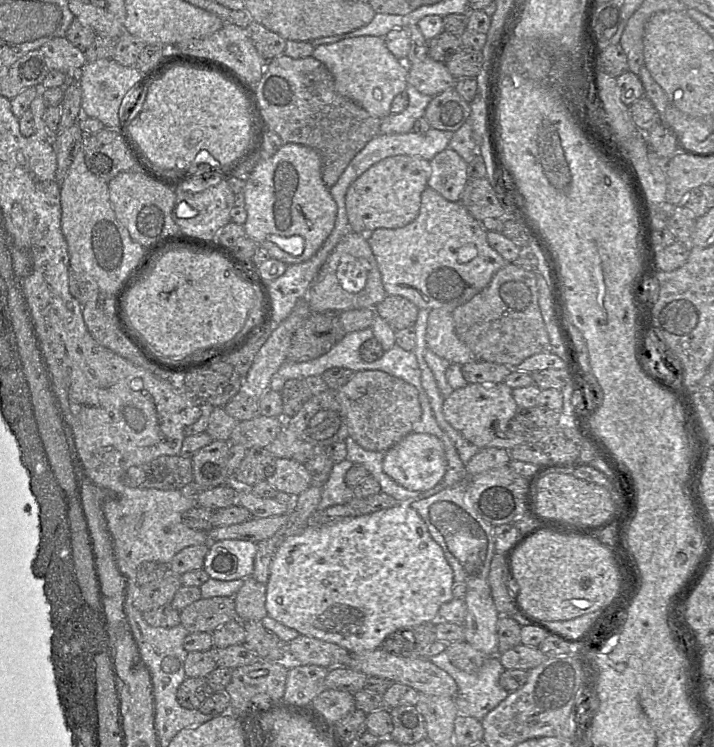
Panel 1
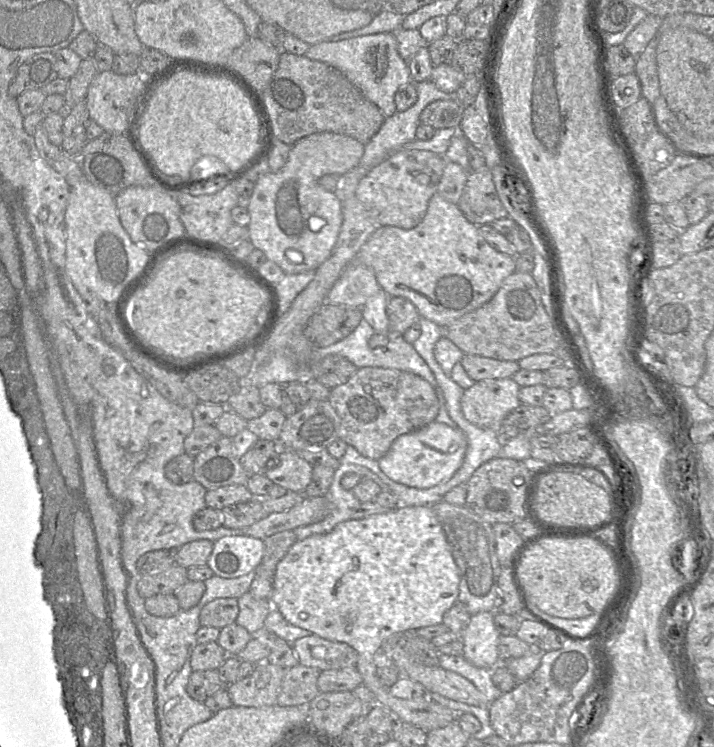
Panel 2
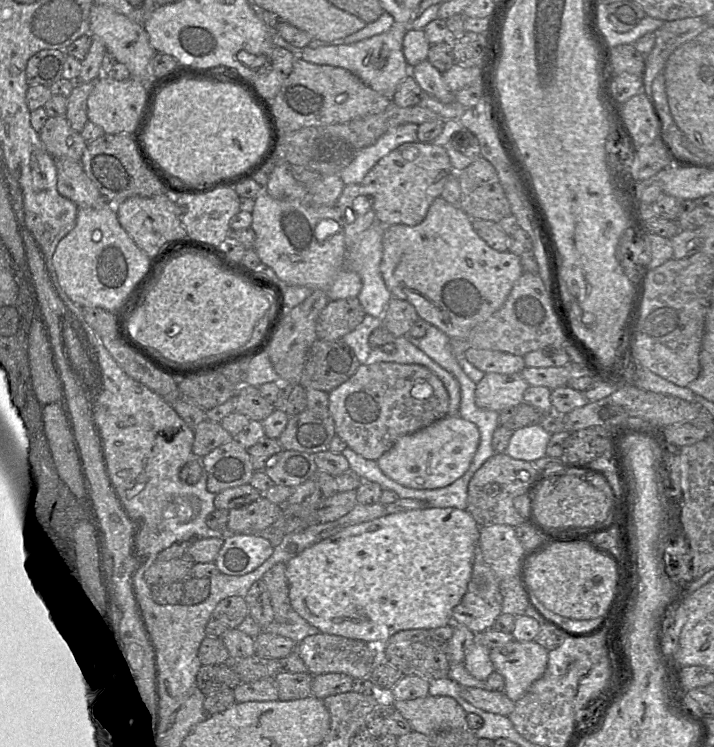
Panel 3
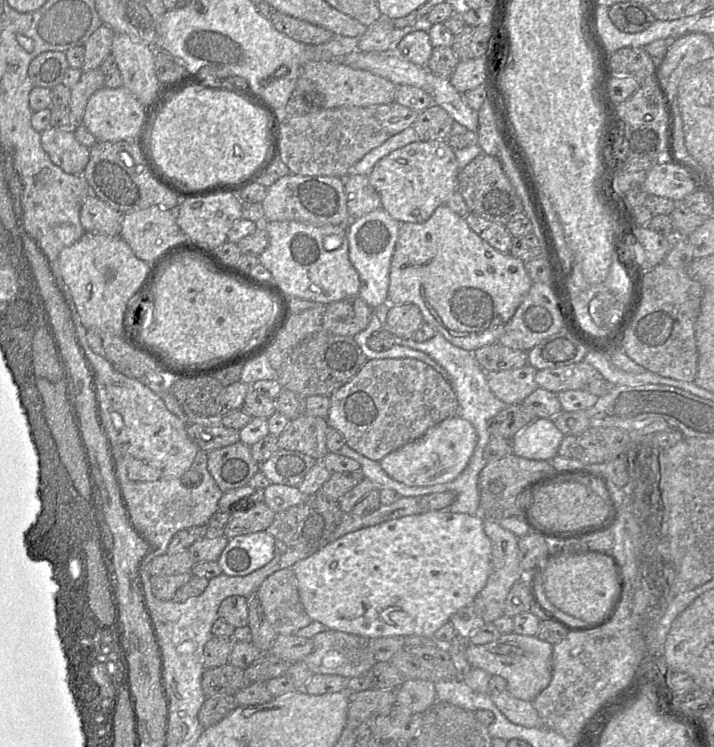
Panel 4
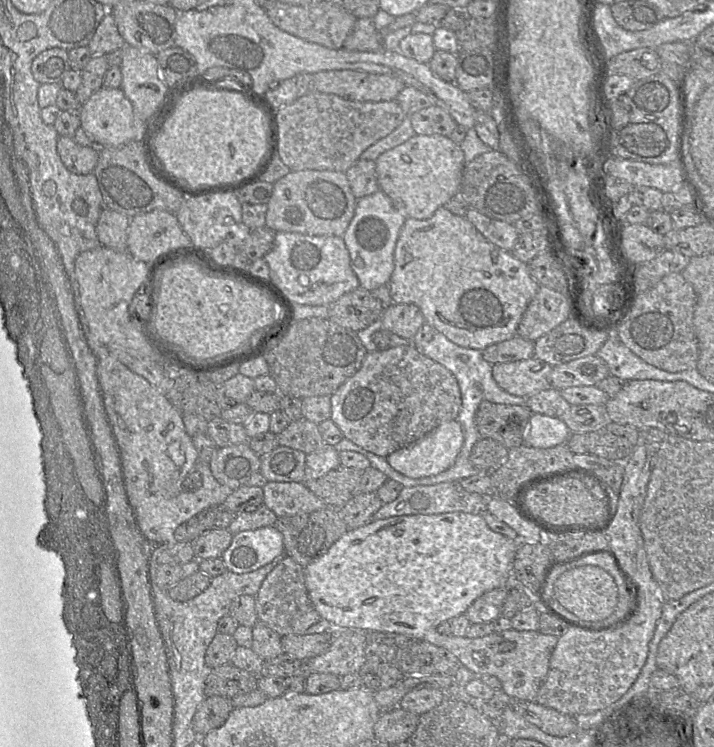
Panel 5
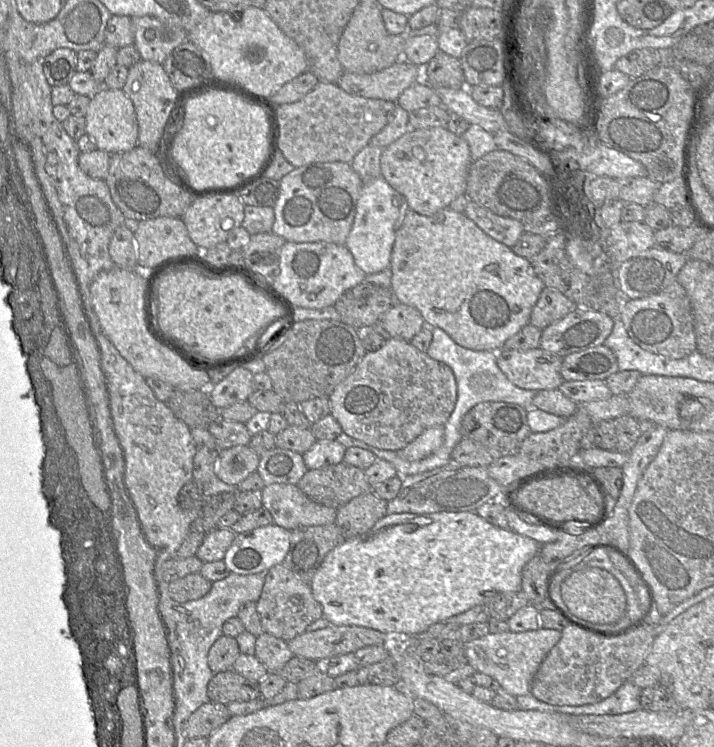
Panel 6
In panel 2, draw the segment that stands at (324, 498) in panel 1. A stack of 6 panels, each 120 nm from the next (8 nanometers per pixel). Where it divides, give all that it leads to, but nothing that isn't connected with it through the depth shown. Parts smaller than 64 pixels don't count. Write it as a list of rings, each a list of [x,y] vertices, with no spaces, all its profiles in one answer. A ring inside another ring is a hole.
[[[341,463],[336,468],[332,484],[324,495],[329,503],[329,513],[319,522],[298,527],[293,530],[297,540],[328,533],[339,523],[352,519],[352,513],[360,506],[361,501],[355,497],[351,490],[346,490],[341,485],[341,480],[347,473],[356,473],[361,476],[362,479],[372,479],[382,490],[387,490],[387,486],[379,477],[366,467],[357,464]]]

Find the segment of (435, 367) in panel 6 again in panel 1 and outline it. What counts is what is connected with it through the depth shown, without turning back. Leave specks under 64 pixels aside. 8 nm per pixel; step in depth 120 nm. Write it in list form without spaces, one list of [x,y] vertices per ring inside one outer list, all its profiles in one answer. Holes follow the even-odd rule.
[[[355,371],[351,380],[336,393],[343,407],[349,436],[368,451],[388,451],[412,432],[422,415],[418,390],[383,371]]]

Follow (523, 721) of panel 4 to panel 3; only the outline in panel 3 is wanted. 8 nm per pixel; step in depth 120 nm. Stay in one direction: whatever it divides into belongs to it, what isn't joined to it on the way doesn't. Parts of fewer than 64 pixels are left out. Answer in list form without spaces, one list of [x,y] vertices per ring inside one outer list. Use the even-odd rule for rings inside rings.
[[[461,686],[460,695],[477,708],[503,716],[509,716],[515,707],[515,702],[501,692]]]

